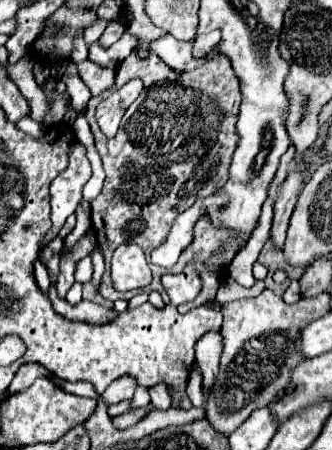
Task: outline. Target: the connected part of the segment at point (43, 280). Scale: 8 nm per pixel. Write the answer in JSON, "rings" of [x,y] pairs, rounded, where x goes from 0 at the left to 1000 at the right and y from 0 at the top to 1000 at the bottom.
{"rings":[[[102,582],[102,613],[108,613],[114,636],[127,636],[127,644],[145,644],[145,640],[151,640],[145,604],[139,604],[139,596],[133,596],[120,582]]]}

